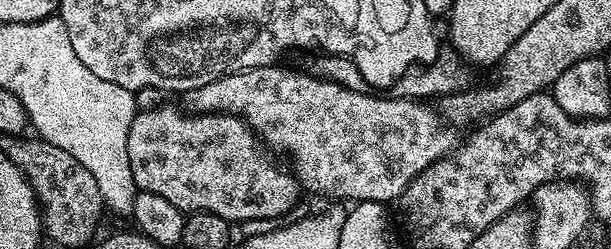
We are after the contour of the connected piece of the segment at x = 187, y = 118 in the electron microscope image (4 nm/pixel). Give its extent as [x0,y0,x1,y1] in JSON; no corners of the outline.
[127,104,299,224]

